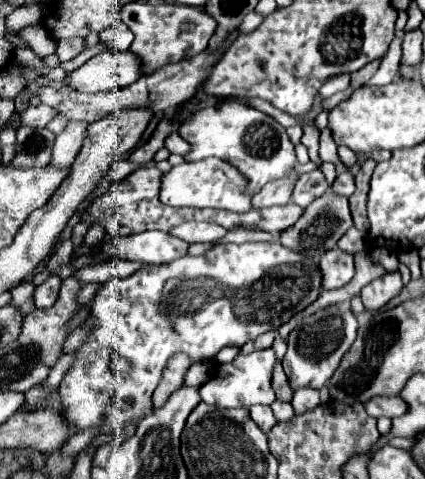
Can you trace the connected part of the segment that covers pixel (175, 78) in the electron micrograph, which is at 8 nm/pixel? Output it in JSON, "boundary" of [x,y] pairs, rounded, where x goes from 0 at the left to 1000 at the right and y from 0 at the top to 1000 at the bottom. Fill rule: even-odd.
{"boundary":[[[478,106],[440,127],[421,127],[421,132],[402,132],[384,144],[374,144],[369,152],[351,157],[351,161],[327,161],[327,169],[318,169],[304,182],[289,186],[266,186],[252,194],[224,194],[224,198],[205,198],[205,194],[186,194],[158,177],[115,177],[115,182],[96,182],[92,186],[92,207],[96,215],[125,223],[139,240],[148,240],[158,253],[205,253],[219,257],[238,244],[252,244],[261,236],[280,236],[289,228],[355,228],[355,232],[388,232],[388,228],[412,228],[412,219],[426,219],[435,211],[445,211],[459,198],[464,177],[482,165],[482,140],[492,132],[501,132],[506,123],[515,123],[515,115],[496,115],[492,106]]]}

